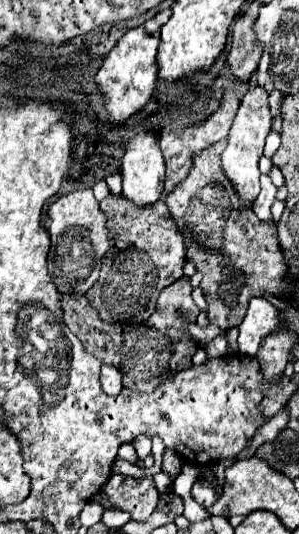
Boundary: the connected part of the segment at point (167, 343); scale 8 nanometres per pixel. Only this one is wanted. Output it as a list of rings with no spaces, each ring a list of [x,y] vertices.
[[[181,277],[173,285],[161,291],[157,307],[155,307],[155,317],[157,325],[151,321],[137,325],[137,327],[113,327],[107,321],[99,319],[99,313],[91,307],[89,299],[85,293],[69,293],[63,295],[63,321],[71,329],[71,333],[83,343],[87,353],[93,353],[95,357],[101,359],[103,365],[113,365],[123,373],[123,385],[133,389],[133,391],[153,391],[161,383],[165,383],[171,375],[175,375],[179,369],[191,367],[191,357],[195,355],[197,349],[185,341],[185,333],[181,333],[181,321],[177,321],[177,309],[185,309],[193,321],[199,315],[199,309],[191,297],[191,279]]]

